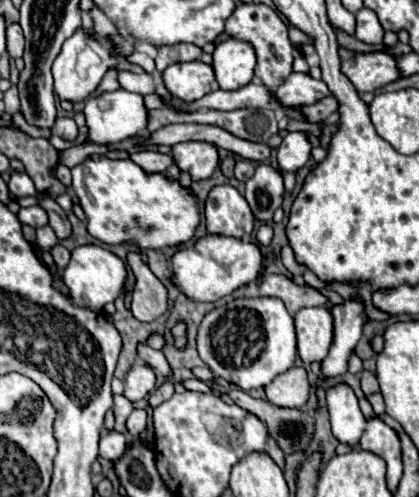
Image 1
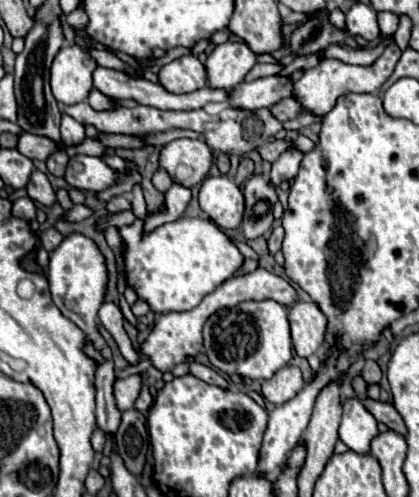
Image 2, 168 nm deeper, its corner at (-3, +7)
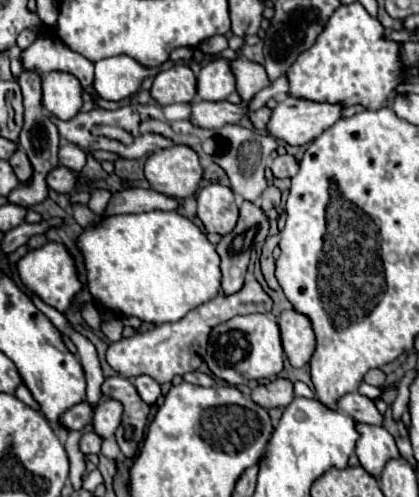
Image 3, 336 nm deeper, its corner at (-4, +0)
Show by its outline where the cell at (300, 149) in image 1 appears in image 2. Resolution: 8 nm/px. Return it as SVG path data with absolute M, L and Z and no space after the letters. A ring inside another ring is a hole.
M289 150L285 154L279 156L277 162L273 162L271 166L271 176L269 176L269 184L271 186L279 186L281 182L289 182L297 176L299 172L299 164L301 164L301 158L303 154L297 152L297 150Z

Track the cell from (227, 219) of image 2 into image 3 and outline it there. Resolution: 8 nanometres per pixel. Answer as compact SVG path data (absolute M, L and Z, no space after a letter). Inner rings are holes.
M210 183L196 195L198 217L208 233L228 235L238 221L238 205L230 187Z

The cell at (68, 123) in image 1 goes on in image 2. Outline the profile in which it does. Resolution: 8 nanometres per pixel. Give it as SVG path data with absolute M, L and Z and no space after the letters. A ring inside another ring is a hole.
M63 114L63 120L61 120L61 140L63 140L63 144L65 146L75 146L75 144L81 144L85 138L87 136L85 136L83 124L79 124L71 116Z

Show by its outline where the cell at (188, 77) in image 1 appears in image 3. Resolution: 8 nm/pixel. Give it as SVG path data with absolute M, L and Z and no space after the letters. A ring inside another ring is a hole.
M186 65L160 71L150 93L160 105L192 103L196 97L196 75Z

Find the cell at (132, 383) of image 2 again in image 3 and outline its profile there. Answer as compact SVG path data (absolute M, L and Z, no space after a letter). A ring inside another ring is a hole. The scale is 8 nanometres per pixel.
M104 399L98 405L96 415L94 415L94 431L100 437L112 437L114 431L116 431L116 427L120 425L122 413L124 413L124 407L122 407L120 401L116 401L116 399Z

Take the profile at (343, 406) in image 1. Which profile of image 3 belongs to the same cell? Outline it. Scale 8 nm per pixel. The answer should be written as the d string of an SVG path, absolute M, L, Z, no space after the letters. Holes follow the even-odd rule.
M356 423L358 441L356 441L356 455L360 465L374 477L380 477L384 463L398 453L394 437L384 427L370 427L366 423Z

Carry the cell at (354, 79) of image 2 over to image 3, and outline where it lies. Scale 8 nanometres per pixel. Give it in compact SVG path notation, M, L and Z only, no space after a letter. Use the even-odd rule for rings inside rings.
M288 95L272 111L268 129L272 137L284 139L288 145L306 145L332 127L342 117L342 111L342 103L320 103Z

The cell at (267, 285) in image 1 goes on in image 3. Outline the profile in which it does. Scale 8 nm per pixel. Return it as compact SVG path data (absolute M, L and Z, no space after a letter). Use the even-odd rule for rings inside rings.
M250 279L242 285L240 291L232 295L218 295L214 301L208 301L196 309L192 309L184 319L176 323L164 323L152 327L152 331L136 333L130 339L122 339L118 343L112 343L108 347L106 359L122 375L136 377L136 375L150 375L158 383L172 381L174 375L184 375L190 371L196 371L202 365L202 357L206 353L206 339L214 325L224 323L232 319L232 315L250 315L250 313L270 313L272 311L272 299L270 295L260 287L256 279Z

